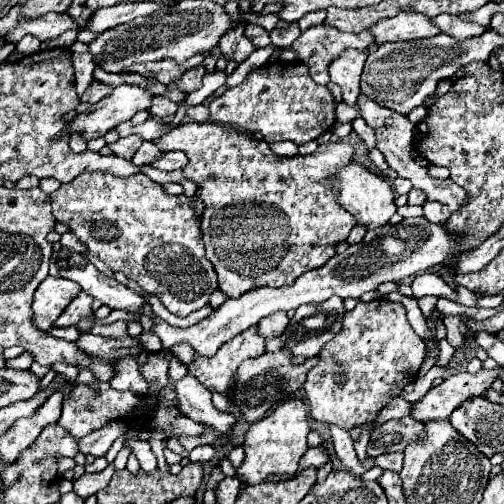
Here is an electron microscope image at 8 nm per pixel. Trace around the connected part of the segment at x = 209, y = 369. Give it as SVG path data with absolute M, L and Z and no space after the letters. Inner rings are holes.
M256 326L240 332L236 338L220 346L216 356L204 358L194 354L194 360L186 366L190 376L196 376L210 392L232 394L232 378L242 360L260 356L266 352L266 338L260 338Z

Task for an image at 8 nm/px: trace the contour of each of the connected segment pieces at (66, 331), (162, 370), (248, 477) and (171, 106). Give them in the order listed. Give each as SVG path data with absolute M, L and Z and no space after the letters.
M75 326L68 328L52 327L49 328L46 332L56 338L68 340L71 342L75 342L81 334L81 332Z
M150 354L150 362L146 366L142 366L140 372L146 380L156 380L158 382L158 390L150 392L156 398L158 392L168 384L168 362L164 358L156 356L156 354Z
M288 400L282 406L278 406L270 416L250 424L244 440L244 462L236 468L236 476L242 482L242 488L266 482L268 476L288 476L292 478L298 472L298 460L308 450L306 436L310 432L308 426L308 412L306 404L302 400Z
M156 96L152 102L152 108L150 108L150 112L158 118L172 118L176 114L176 110L178 110L178 104L164 96Z

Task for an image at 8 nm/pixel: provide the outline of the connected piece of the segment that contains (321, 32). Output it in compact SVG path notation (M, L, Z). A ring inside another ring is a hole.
M318 24L318 26L312 26L306 32L302 32L302 36L290 48L298 54L300 62L308 64L312 80L318 84L326 84L330 80L328 78L328 66L330 66L332 58L338 58L342 54L342 50L350 50L350 48L364 50L364 48L370 48L372 44L374 44L374 38L368 30L362 30L360 34L344 34L344 32L338 32L336 28L330 28L328 24Z

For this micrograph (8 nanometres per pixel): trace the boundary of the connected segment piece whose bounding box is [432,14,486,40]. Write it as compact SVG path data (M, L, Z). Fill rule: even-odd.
M440 14L436 18L432 18L432 22L436 22L436 26L440 26L440 30L452 38L472 38L472 36L480 36L486 28L476 24L476 22L464 22L458 16L452 14Z

